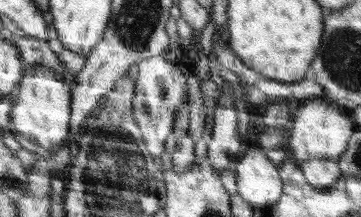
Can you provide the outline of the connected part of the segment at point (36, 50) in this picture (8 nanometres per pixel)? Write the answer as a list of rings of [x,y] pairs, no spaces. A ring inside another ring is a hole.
[[[26,36],[20,38],[16,44],[22,49],[22,60],[25,70],[42,64],[42,66],[48,66],[49,68],[56,68],[56,71],[64,74],[66,83],[76,84],[76,73],[65,69],[58,56],[50,49],[46,40]]]

